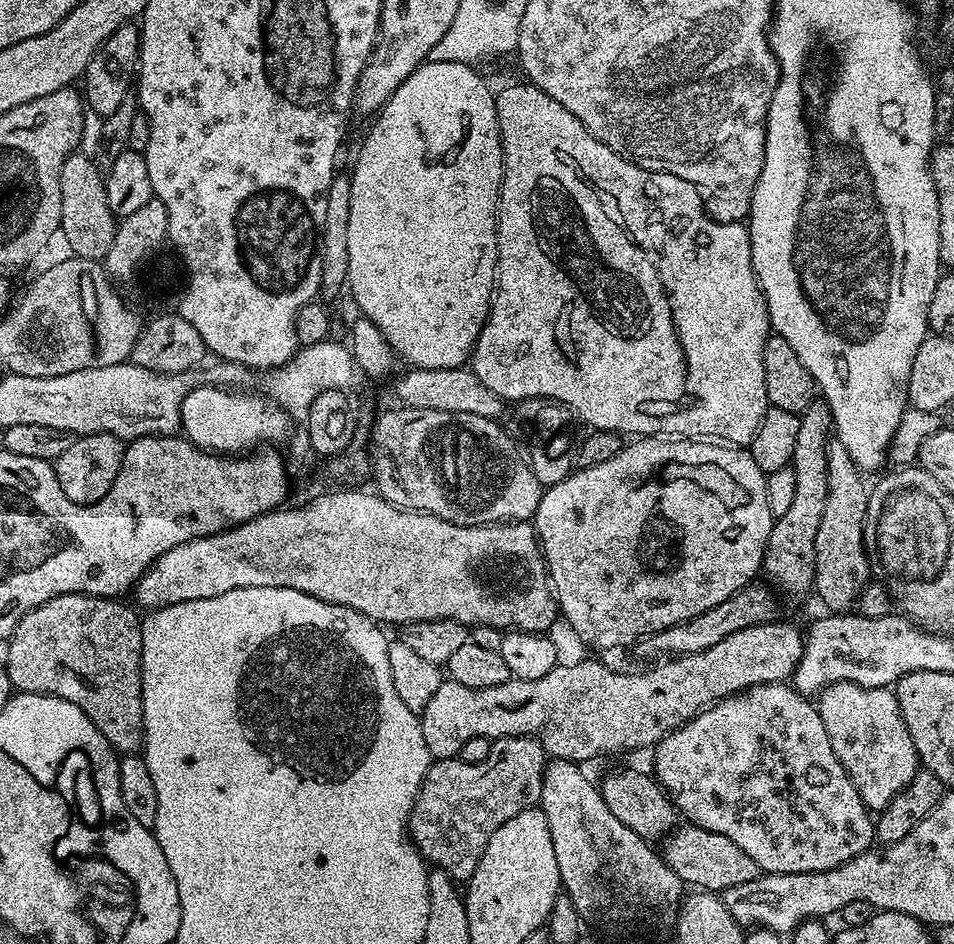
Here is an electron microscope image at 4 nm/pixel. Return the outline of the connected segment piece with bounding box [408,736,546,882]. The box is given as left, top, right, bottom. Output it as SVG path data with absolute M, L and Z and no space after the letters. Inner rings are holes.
M529 736L493 740L490 754L482 762L471 764L458 758L433 762L408 816L408 835L416 851L453 880L467 882L486 850L486 842L490 842L490 834L502 822L510 822L514 814L539 805L545 767L543 746Z

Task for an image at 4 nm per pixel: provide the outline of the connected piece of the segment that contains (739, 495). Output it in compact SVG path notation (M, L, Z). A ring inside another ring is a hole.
M636 438L625 443L620 452L610 458L610 462L598 462L598 466L581 468L573 471L562 482L547 485L540 493L534 527L562 620L572 627L573 634L582 643L592 648L624 648L627 644L635 645L644 637L670 626L698 618L698 614L706 614L706 610L710 610L710 606L718 606L718 602L726 602L730 594L742 590L761 575L764 551L774 523L770 502L766 502L767 481L767 475L760 469L758 462L754 462L751 451L744 446L709 442L704 438Z

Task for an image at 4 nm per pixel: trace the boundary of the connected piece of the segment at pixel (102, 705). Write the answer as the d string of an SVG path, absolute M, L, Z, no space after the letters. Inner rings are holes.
M75 592L74 594L55 596L42 602L42 606L27 612L20 619L11 636L7 637L8 661L6 661L6 667L12 687L17 693L37 692L43 696L57 696L66 702L74 702L74 706L78 706L78 710L82 710L82 714L86 714L86 718L90 718L90 722L94 722L94 726L98 726L98 730L108 739L108 743L116 749L117 753L136 754L144 747L144 707L142 706L142 674L140 673L140 659L142 658L142 630L140 626L142 620L141 617L136 617L137 609L135 607L127 608L122 601L123 599L111 596L88 596L85 592Z

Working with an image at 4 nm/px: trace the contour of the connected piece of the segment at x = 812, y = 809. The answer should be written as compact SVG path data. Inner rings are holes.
M791 683L756 684L753 688L746 688L735 695L727 696L725 700L719 700L712 707L698 713L693 720L687 720L681 728L675 728L667 736L663 736L659 744L655 745L655 752L654 779L674 801L677 813L689 825L696 825L713 831L714 834L722 834L730 838L735 846L745 851L757 863L761 873L806 874L834 870L873 847L876 839L873 813L862 802L858 790L854 790L854 782L846 774L842 762L838 762L838 754L834 754L830 746L830 734L826 734L826 726L822 726L819 707L811 699L796 691Z

